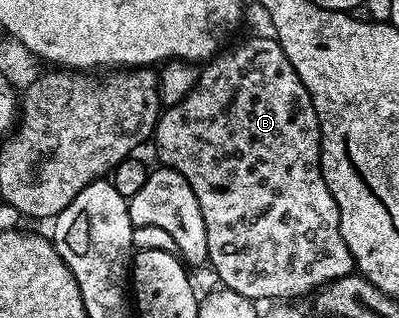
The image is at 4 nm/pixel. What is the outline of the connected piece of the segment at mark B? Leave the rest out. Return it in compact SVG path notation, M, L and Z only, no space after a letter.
M249 38L236 44L231 51L223 50L203 66L206 68L201 68L196 85L188 93L188 97L184 97L184 101L176 105L166 107L159 115L158 124L154 126L152 144L158 150L157 162L180 173L180 177L184 177L184 181L192 185L196 201L200 201L200 213L204 213L204 229L208 229L208 263L209 266L214 266L214 271L222 282L219 284L225 290L240 293L251 301L294 301L297 295L309 296L333 279L351 274L355 270L354 258L340 233L338 206L322 176L322 131L318 128L318 114L312 105L312 97L308 89L304 89L296 69L292 69L292 61L288 61L277 39Z

